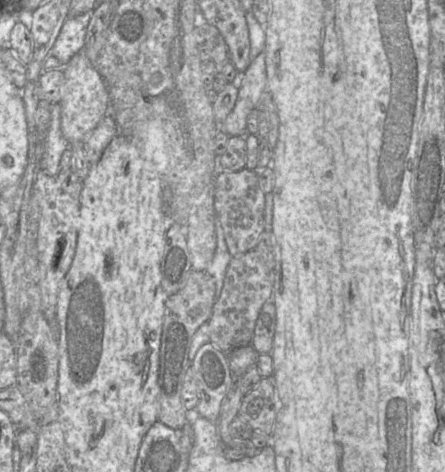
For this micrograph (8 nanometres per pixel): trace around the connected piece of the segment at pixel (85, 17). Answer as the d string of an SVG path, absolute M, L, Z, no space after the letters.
M93 11L69 16L51 49L49 56L56 57L63 64L68 64L72 57L84 48L85 36Z

